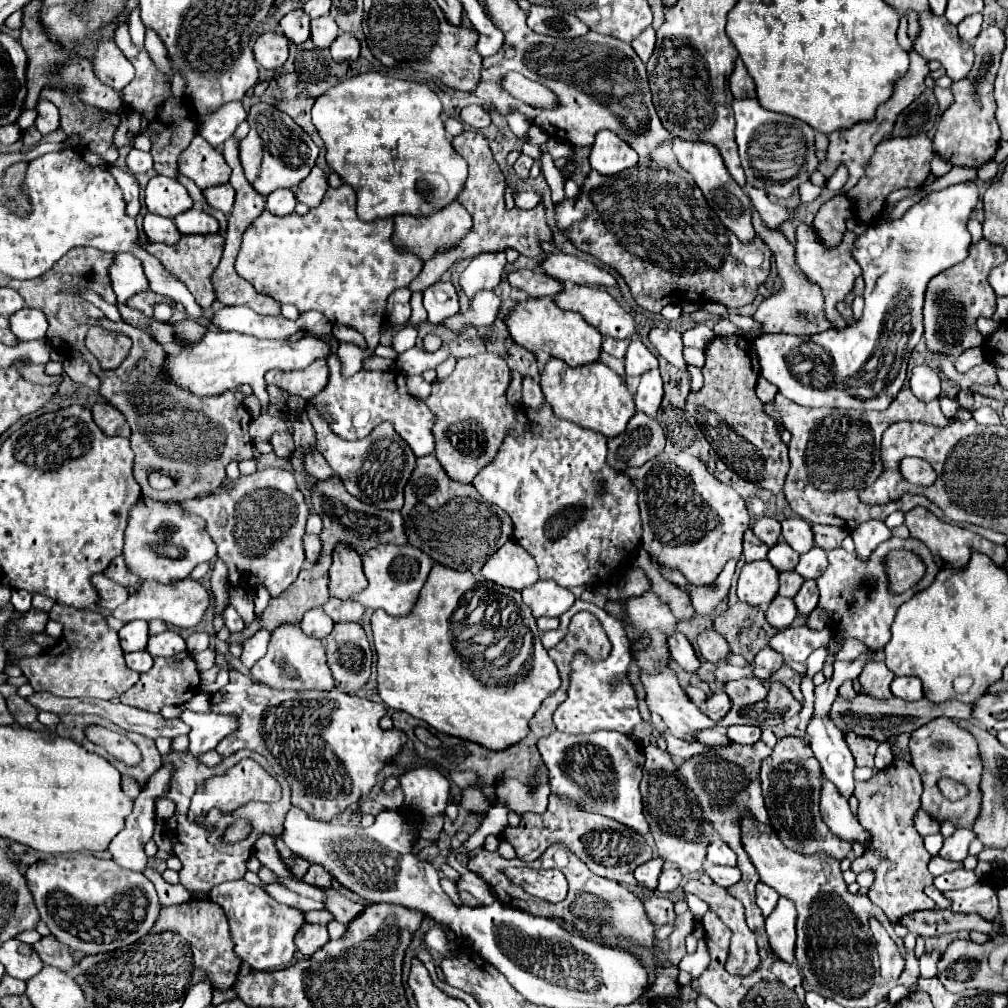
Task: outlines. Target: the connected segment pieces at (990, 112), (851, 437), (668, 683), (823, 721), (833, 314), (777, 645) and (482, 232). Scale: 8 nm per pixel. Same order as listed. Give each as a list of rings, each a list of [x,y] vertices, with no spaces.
[[[986,26],[974,44],[974,66],[970,74],[958,82],[952,82],[950,90],[954,94],[954,102],[948,106],[948,110],[942,114],[936,134],[932,138],[934,154],[940,158],[950,160],[954,166],[968,166],[968,168],[980,168],[988,160],[992,160],[998,142],[1000,142],[1000,128],[994,118],[996,102],[994,102],[994,78],[1000,66],[1000,56],[1004,52],[1006,36],[998,26]]]
[[[904,388],[904,390],[900,390],[898,392],[898,396],[894,398],[894,402],[886,408],[886,410],[882,410],[882,412],[866,412],[866,410],[836,410],[836,408],[808,408],[808,406],[798,406],[796,402],[790,402],[788,398],[782,398],[782,394],[776,394],[776,398],[774,398],[774,402],[768,402],[768,404],[764,404],[764,412],[770,416],[770,418],[774,418],[778,424],[782,424],[786,430],[790,430],[790,434],[792,434],[792,440],[790,440],[790,444],[788,444],[788,448],[790,448],[790,462],[792,462],[792,466],[790,466],[790,472],[788,472],[788,478],[786,478],[786,486],[784,486],[784,496],[786,496],[786,500],[788,500],[788,504],[790,504],[790,508],[800,516],[800,518],[804,518],[806,522],[810,522],[810,524],[832,524],[832,526],[842,526],[842,528],[852,528],[852,526],[858,526],[858,524],[862,524],[862,522],[866,522],[866,520],[870,520],[870,518],[878,518],[878,520],[886,520],[886,516],[888,514],[892,514],[894,510],[902,510],[902,512],[908,512],[908,510],[912,510],[912,508],[916,508],[916,506],[924,506],[924,508],[928,508],[930,512],[934,512],[940,520],[946,520],[946,522],[950,522],[948,518],[946,518],[946,514],[938,508],[938,506],[934,506],[934,502],[930,502],[930,500],[926,500],[924,496],[914,496],[914,494],[906,494],[906,496],[902,496],[900,500],[896,500],[896,502],[890,502],[890,504],[884,504],[884,506],[866,506],[866,504],[862,504],[860,500],[858,500],[858,492],[862,490],[862,488],[866,488],[866,486],[870,486],[880,474],[882,474],[882,470],[884,468],[878,468],[878,462],[880,462],[880,438],[882,438],[882,434],[884,434],[884,430],[892,424],[892,422],[900,422],[900,420],[910,420],[910,422],[924,422],[924,424],[930,424],[930,426],[938,426],[938,428],[944,428],[946,424],[948,424],[948,420],[944,418],[944,414],[942,414],[942,410],[940,410],[940,404],[938,404],[938,400],[934,400],[934,402],[920,402],[914,394],[912,394],[912,390],[910,388]]]
[[[664,668],[660,670],[658,674],[642,674],[640,676],[640,682],[644,684],[644,690],[646,690],[646,704],[650,708],[650,712],[656,712],[662,716],[664,724],[668,726],[670,734],[686,740],[686,742],[696,742],[696,734],[704,728],[714,728],[716,722],[706,718],[686,696],[686,692],[680,688],[678,680],[676,680],[676,674],[670,670],[670,668]]]
[[[862,656],[862,658],[854,660],[854,662],[840,662],[840,660],[834,662],[834,674],[832,674],[824,684],[816,686],[816,690],[814,690],[814,714],[812,714],[810,724],[808,724],[808,730],[806,730],[806,732],[810,734],[810,738],[812,738],[812,740],[810,740],[810,748],[812,748],[812,752],[814,752],[814,758],[820,762],[822,774],[838,786],[838,790],[840,790],[840,794],[842,794],[844,798],[850,798],[850,796],[852,796],[852,790],[854,790],[852,770],[854,770],[856,764],[854,764],[852,752],[848,750],[848,746],[846,746],[846,742],[844,742],[842,730],[838,730],[838,728],[834,726],[834,722],[830,720],[830,706],[832,706],[834,698],[838,696],[838,688],[842,686],[842,682],[846,682],[846,680],[856,680],[858,674],[862,672],[862,668],[866,666],[866,662],[868,662],[868,656]]]
[[[800,224],[796,228],[796,262],[798,262],[798,270],[802,270],[802,274],[806,274],[808,278],[812,278],[814,284],[820,286],[822,296],[824,296],[824,306],[826,306],[826,320],[832,324],[834,330],[842,330],[846,326],[846,320],[842,318],[842,314],[836,310],[836,304],[842,302],[846,298],[846,294],[852,290],[854,280],[862,274],[858,262],[854,260],[854,256],[850,254],[850,246],[854,246],[856,242],[856,234],[846,230],[842,242],[836,248],[828,248],[818,240],[818,232],[812,224]]]
[[[792,626],[780,630],[774,638],[770,638],[770,646],[780,654],[784,654],[784,658],[790,658],[794,662],[804,662],[814,652],[814,648],[828,646],[830,638],[832,632],[828,628],[814,632],[808,626]]]
[[[464,130],[460,136],[456,136],[452,140],[452,146],[468,162],[468,180],[466,180],[462,194],[458,196],[458,202],[470,212],[470,216],[474,220],[474,228],[452,252],[434,256],[432,260],[426,262],[426,266],[422,268],[418,278],[414,278],[408,286],[412,292],[424,292],[428,286],[438,282],[442,278],[442,274],[446,274],[446,270],[456,260],[474,258],[474,256],[484,254],[484,252],[500,252],[504,248],[514,248],[524,256],[540,256],[542,250],[540,250],[538,242],[552,240],[552,232],[546,226],[544,208],[540,204],[534,210],[520,210],[520,208],[506,210],[504,208],[504,190],[506,190],[504,174],[500,172],[482,132]]]

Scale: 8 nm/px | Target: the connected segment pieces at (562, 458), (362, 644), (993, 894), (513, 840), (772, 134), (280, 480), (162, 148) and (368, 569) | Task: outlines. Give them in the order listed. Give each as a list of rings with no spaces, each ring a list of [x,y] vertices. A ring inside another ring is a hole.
[[[548,404],[540,410],[520,408],[516,410],[516,418],[516,428],[508,432],[496,458],[474,478],[474,488],[484,500],[500,506],[512,518],[514,538],[528,554],[534,556],[540,580],[554,580],[564,588],[608,582],[612,572],[618,572],[618,568],[630,560],[642,536],[636,486],[630,478],[606,464],[607,438],[602,434],[556,418]],[[598,484],[604,486],[604,496],[600,498],[596,496]],[[528,496],[532,498],[530,506]],[[558,516],[562,518],[562,524],[552,524]]]
[[[334,624],[334,630],[326,638],[326,654],[338,690],[352,694],[368,682],[372,650],[360,624]]]
[[[976,882],[964,890],[946,892],[946,898],[952,900],[954,912],[980,914],[986,920],[994,920],[998,916],[998,890],[988,882]]]
[[[554,794],[550,796],[550,804],[544,814],[532,814],[532,812],[522,814],[520,824],[516,828],[506,826],[500,834],[500,838],[510,842],[516,850],[516,856],[524,862],[536,860],[552,844],[564,844],[582,862],[586,862],[586,866],[594,874],[622,882],[622,884],[626,884],[626,882],[636,884],[634,870],[652,858],[652,848],[648,846],[644,836],[638,834],[636,830],[630,830],[628,826],[624,826],[612,818],[584,812],[572,800],[554,796]]]
[[[756,98],[734,100],[732,108],[736,118],[736,144],[748,186],[760,188],[766,194],[774,194],[782,200],[790,198],[798,190],[798,186],[808,182],[810,174],[818,170],[814,128],[786,114],[764,110]],[[776,146],[780,146],[780,152],[770,152]]]
[[[266,468],[250,476],[226,478],[220,488],[220,492],[206,498],[184,500],[182,506],[206,520],[208,532],[218,546],[218,558],[228,568],[230,586],[262,584],[272,598],[278,598],[304,566],[302,536],[310,514],[292,472]]]
[[[118,26],[116,36],[114,36],[118,48],[124,52],[124,56],[134,64],[136,68],[136,78],[122,90],[122,100],[130,110],[138,110],[144,116],[144,126],[142,132],[146,132],[152,124],[156,138],[154,138],[154,146],[152,146],[153,167],[158,174],[176,178],[176,160],[180,156],[180,152],[190,144],[190,140],[194,138],[194,134],[198,134],[196,130],[196,116],[190,114],[190,108],[186,104],[186,100],[176,100],[170,94],[170,84],[166,82],[164,74],[160,74],[156,70],[156,66],[152,64],[152,60],[148,58],[148,52],[144,48],[136,48],[130,40],[128,34],[128,26]]]
[[[376,546],[366,552],[364,556],[364,574],[368,578],[368,588],[354,596],[356,602],[360,602],[366,608],[382,608],[390,616],[404,616],[414,608],[414,602],[418,600],[418,594],[430,574],[432,560],[420,552],[414,546]]]

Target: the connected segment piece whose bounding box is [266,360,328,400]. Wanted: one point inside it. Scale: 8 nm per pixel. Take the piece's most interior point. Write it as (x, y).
(307, 382)

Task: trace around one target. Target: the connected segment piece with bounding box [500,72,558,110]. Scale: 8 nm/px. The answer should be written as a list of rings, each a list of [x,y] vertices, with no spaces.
[[[508,74],[500,80],[502,88],[512,94],[514,98],[534,106],[534,108],[546,108],[546,110],[554,110],[554,106],[558,106],[558,98],[554,98],[554,92],[548,86],[542,86],[540,82],[534,82],[522,74]]]

